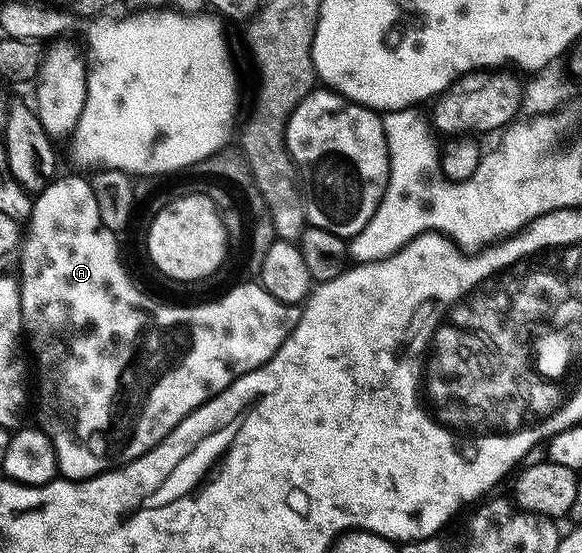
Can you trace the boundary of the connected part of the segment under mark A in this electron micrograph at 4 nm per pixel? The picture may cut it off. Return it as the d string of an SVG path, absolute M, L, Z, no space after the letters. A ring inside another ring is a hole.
M62 174L60 177L54 178L52 183L43 188L42 191L36 192L35 198L33 200L33 208L31 209L31 213L29 214L27 220L27 226L23 231L23 238L19 244L19 256L21 255L21 275L19 274L19 282L21 284L21 311L22 311L22 328L24 338L27 340L29 338L29 345L27 341L27 347L31 353L31 359L34 364L38 363L40 359L43 359L43 365L45 365L45 369L49 371L49 377L51 377L51 369L61 369L61 371L65 371L65 373L61 373L59 377L55 377L57 381L55 383L61 383L63 381L63 385L57 385L57 389L55 389L55 395L61 395L59 397L59 401L55 401L55 405L51 405L51 401L43 407L43 418L39 420L39 426L42 431L46 431L49 435L49 439L53 442L53 448L55 449L55 457L57 458L57 470L60 472L62 476L66 479L89 479L93 475L102 475L105 471L111 471L114 467L124 467L126 463L130 463L131 461L135 461L139 457L143 457L146 455L149 450L152 449L155 445L159 445L159 441L163 441L177 426L179 425L179 421L183 421L192 411L195 409L199 409L199 405L203 405L209 399L213 399L219 393L223 393L223 389L227 389L227 385L231 385L234 379L237 376L242 375L243 373L247 373L251 369L255 369L259 365L263 365L274 353L280 349L283 345L283 341L287 341L289 339L289 335L295 329L295 325L299 321L299 317L301 316L301 307L291 304L284 303L283 301L279 301L275 297L271 297L271 293L267 293L265 288L261 286L260 282L253 281L253 283L241 283L238 287L233 287L229 292L226 293L222 299L217 299L214 303L201 303L198 307L172 307L169 303L160 303L157 299L152 299L149 295L144 295L143 292L140 291L139 288L133 284L133 279L131 276L125 272L125 267L121 264L121 251L117 248L117 239L118 236L111 229L107 229L103 225L103 221L99 221L99 205L95 205L95 193L91 189L91 185L89 184L89 179L83 177L80 179L77 175L65 175ZM67 361L73 361L73 371L71 371L71 375L69 375L69 369L65 367L65 363Z

